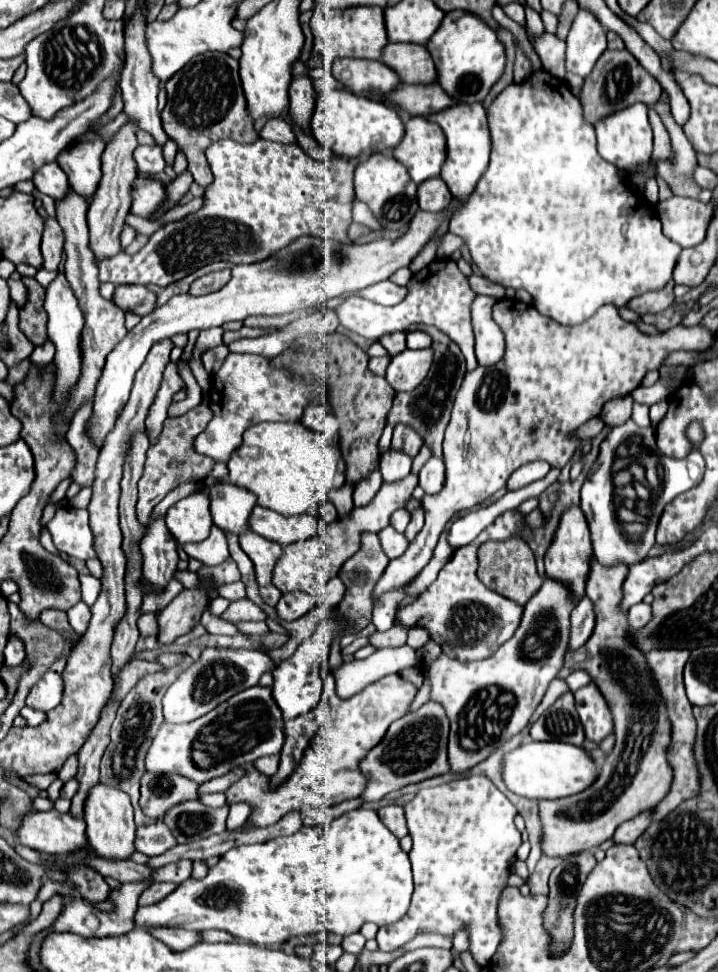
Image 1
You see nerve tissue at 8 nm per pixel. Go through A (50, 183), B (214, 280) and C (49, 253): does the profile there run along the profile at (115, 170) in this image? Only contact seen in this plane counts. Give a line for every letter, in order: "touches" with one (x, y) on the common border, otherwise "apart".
A: apart
B: apart
C: apart

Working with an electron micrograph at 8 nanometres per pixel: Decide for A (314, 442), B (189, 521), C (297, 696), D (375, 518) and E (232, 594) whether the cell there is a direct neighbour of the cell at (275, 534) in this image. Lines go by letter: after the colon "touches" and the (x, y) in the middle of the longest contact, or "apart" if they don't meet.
A: touches (284, 514)
B: apart
C: apart
D: touches (293, 542)
E: apart

